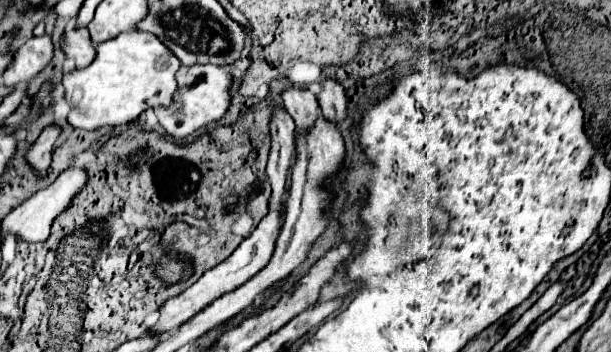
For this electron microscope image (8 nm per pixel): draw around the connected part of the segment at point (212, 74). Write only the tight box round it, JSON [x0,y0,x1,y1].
[155,65,233,139]

